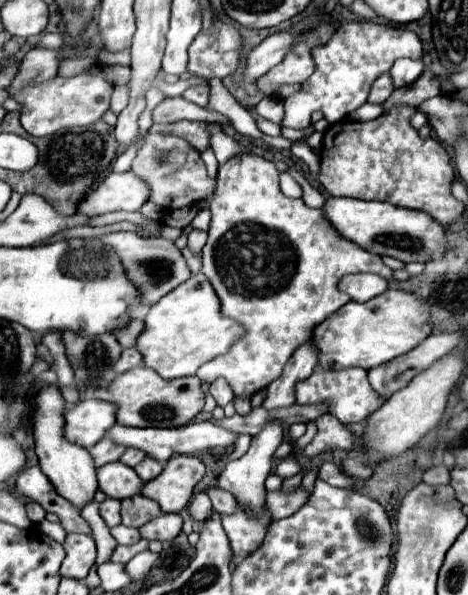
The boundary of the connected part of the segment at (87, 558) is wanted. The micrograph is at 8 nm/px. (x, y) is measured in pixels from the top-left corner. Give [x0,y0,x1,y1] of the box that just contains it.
[61,533,97,579]

